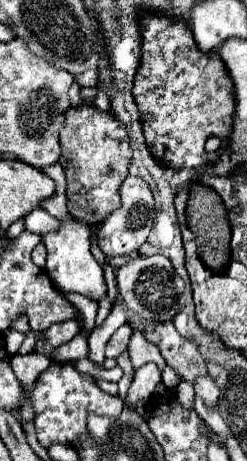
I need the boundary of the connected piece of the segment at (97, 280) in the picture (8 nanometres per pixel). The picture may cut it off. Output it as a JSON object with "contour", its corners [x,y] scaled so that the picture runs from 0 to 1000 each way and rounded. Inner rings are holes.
{"contour":[[[308,475],[251,479],[243,501],[178,510],[170,527],[194,540],[186,592],[211,605],[219,623],[251,636],[324,636],[324,640],[356,644],[364,653],[405,657],[437,631],[437,618],[421,605],[413,579],[389,570],[389,562],[364,549],[364,488],[324,484]]]}

